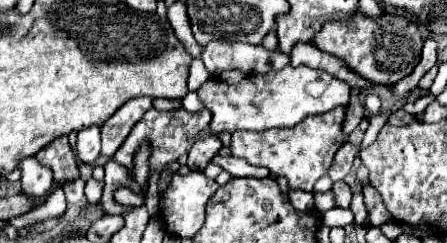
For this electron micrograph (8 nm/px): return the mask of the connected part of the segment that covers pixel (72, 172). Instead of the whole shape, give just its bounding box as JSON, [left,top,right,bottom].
[36,136,80,184]

